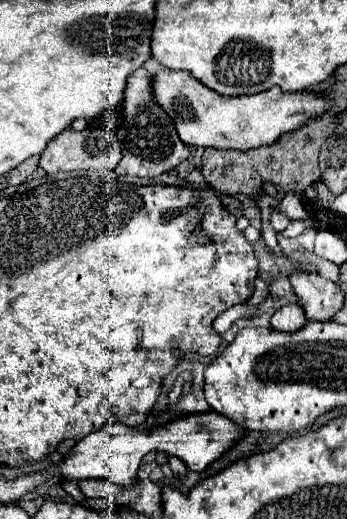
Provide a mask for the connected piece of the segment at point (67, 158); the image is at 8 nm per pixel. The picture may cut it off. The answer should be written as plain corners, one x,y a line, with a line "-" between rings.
65,128
63,134
57,134
47,148
41,154
39,166
47,174
57,174
57,172
83,172
83,170
113,170
121,160
121,146
119,140
113,132
107,132
103,128
93,132
75,132
73,128

